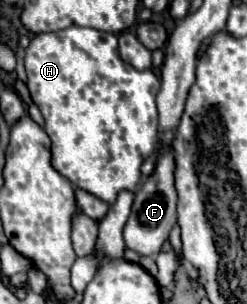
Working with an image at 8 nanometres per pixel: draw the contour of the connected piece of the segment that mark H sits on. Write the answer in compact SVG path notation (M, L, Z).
M66 27L34 35L26 49L26 75L32 101L44 115L44 131L52 141L52 167L72 181L74 187L112 205L120 191L136 191L142 183L140 167L154 153L158 141L156 95L160 81L152 71L138 71L118 55L118 39L90 27Z

